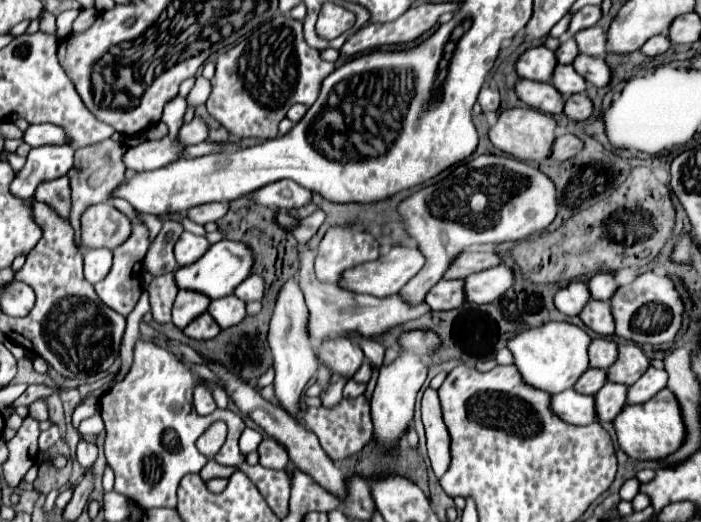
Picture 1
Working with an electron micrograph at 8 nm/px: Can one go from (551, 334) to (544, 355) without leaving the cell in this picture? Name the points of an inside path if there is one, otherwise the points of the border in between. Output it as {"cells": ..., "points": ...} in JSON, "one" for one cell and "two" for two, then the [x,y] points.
{"cells":"one","points":[[543,342]]}

